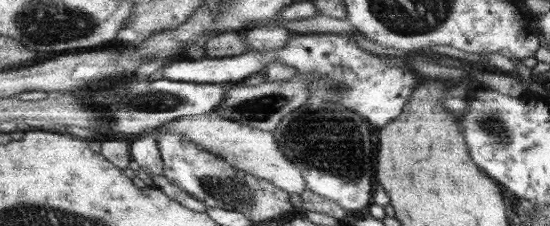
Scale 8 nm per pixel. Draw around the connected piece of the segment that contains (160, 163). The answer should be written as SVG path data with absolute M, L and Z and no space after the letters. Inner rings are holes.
M150 133L130 144L134 167L141 168L151 177L165 175L165 161L161 155L156 136Z

